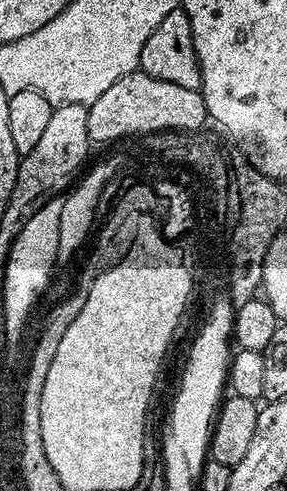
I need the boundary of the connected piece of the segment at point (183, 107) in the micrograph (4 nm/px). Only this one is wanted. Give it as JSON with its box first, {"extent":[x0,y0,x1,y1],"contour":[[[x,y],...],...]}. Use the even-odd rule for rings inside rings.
{"extent":[87,72,207,143],"contour":[[[134,72],[115,80],[99,100],[90,102],[87,116],[87,132],[90,143],[113,142],[116,138],[129,138],[132,134],[144,136],[159,134],[167,130],[188,130],[197,132],[207,122],[205,102],[200,90],[179,88],[179,84],[167,84],[163,80],[155,80],[155,76],[147,76]]]}

